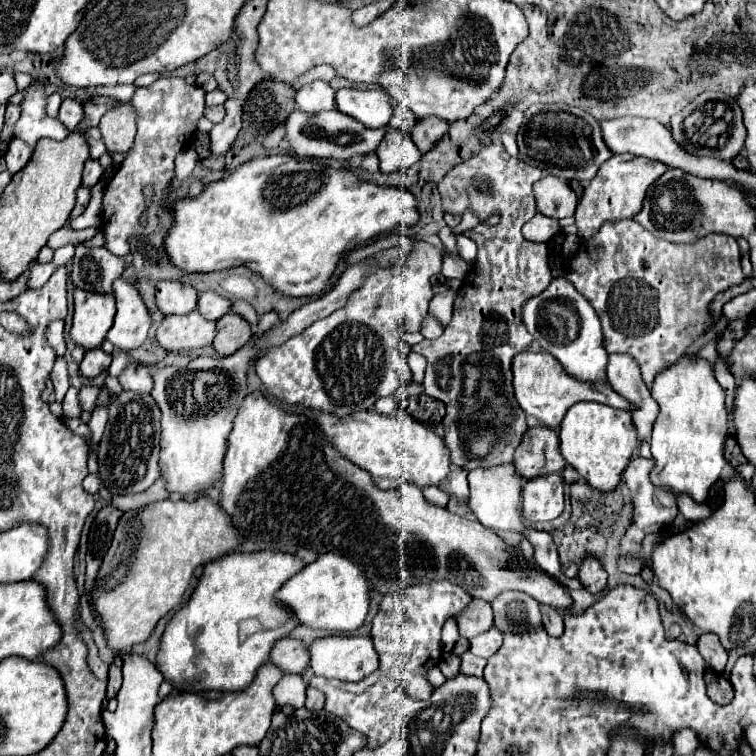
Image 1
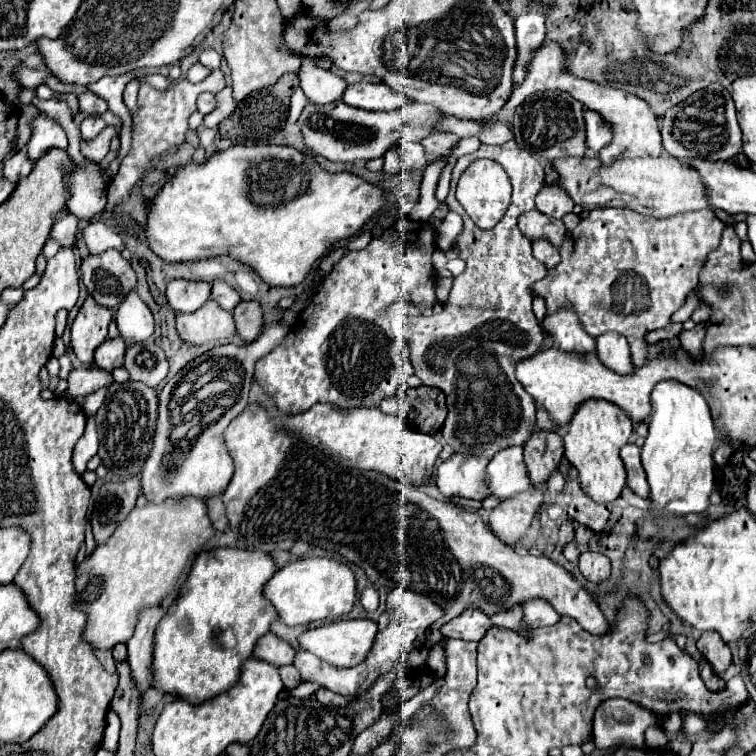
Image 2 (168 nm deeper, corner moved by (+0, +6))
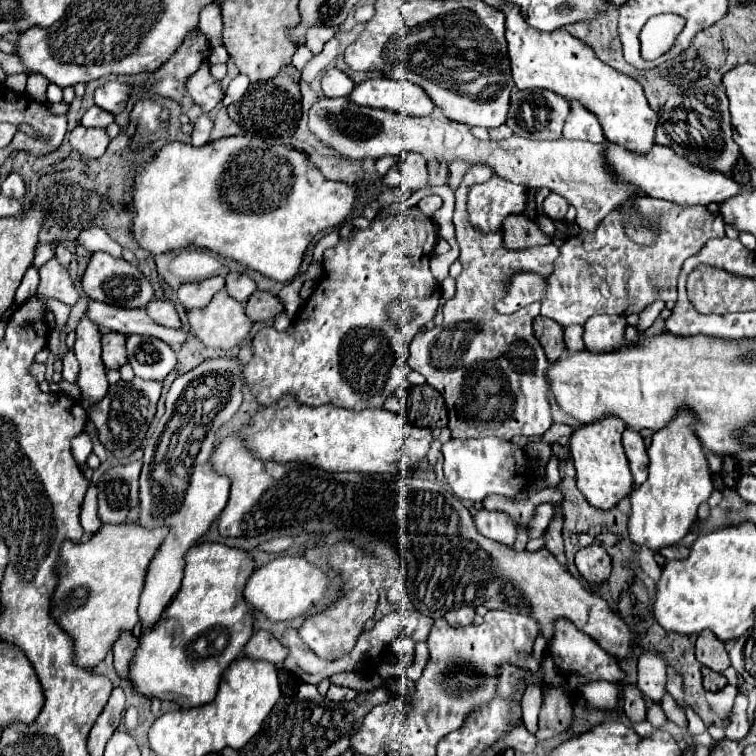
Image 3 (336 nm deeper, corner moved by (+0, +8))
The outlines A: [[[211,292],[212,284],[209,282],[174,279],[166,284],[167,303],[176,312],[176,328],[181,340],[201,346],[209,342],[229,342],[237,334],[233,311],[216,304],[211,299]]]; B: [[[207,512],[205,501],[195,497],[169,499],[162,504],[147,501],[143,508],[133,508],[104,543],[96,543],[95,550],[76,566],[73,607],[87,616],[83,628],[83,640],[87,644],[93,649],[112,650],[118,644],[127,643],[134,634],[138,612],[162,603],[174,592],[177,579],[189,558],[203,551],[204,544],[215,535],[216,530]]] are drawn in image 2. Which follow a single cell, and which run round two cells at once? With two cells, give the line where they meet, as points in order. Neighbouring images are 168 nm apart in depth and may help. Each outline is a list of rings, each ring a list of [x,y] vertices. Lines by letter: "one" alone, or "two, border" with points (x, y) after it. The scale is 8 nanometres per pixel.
A: two, border (210, 299), (207, 299), (194, 311), (176, 313)
B: one

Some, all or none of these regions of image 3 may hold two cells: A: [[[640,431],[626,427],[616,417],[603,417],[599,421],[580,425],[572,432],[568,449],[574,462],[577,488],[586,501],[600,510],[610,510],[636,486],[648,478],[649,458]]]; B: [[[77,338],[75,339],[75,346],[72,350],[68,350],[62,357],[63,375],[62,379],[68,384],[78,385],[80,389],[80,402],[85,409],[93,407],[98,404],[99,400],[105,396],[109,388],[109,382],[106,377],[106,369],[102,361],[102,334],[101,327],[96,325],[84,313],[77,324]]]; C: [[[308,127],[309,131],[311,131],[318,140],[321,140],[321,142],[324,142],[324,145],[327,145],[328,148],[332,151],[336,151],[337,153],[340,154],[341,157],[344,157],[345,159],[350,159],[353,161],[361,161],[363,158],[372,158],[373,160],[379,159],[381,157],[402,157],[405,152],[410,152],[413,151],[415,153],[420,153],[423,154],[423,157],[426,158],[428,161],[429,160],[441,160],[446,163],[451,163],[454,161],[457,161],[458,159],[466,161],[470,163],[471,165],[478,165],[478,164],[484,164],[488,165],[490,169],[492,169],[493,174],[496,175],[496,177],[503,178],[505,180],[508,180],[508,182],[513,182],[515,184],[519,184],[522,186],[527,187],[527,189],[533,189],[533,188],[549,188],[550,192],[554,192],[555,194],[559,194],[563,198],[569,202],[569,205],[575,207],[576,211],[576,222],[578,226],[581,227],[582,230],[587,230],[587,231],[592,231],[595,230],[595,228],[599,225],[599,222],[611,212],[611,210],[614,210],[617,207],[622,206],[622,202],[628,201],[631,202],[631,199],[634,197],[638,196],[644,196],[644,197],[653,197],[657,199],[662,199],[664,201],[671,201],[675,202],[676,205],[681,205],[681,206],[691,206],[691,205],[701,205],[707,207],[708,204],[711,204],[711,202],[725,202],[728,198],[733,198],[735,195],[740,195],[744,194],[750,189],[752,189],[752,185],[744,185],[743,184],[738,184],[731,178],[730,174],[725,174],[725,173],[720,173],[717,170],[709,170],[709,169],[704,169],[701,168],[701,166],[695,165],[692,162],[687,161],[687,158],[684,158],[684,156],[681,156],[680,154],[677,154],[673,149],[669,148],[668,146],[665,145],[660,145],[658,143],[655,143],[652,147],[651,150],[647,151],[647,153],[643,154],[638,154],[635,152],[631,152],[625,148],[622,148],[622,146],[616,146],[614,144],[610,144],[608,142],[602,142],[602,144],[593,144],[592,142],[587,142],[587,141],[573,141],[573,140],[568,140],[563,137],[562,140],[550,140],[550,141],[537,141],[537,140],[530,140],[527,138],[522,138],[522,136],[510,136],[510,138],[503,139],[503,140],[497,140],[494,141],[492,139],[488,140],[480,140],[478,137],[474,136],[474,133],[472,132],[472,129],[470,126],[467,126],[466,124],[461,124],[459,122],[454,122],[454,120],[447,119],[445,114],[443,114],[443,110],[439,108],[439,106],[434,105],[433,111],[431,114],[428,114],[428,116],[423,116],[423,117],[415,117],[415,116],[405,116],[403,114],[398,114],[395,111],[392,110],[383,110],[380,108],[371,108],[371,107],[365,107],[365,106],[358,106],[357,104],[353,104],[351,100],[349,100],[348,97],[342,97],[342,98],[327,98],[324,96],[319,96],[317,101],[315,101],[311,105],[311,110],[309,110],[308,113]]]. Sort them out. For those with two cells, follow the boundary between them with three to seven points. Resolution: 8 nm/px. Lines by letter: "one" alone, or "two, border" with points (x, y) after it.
A: two, border (626, 427), (621, 434), (621, 444), (634, 486)
B: two, border (72, 350), (79, 367), (76, 379), (77, 384)
C: two, border (608, 143), (605, 154), (606, 164), (620, 178), (633, 184), (641, 195)

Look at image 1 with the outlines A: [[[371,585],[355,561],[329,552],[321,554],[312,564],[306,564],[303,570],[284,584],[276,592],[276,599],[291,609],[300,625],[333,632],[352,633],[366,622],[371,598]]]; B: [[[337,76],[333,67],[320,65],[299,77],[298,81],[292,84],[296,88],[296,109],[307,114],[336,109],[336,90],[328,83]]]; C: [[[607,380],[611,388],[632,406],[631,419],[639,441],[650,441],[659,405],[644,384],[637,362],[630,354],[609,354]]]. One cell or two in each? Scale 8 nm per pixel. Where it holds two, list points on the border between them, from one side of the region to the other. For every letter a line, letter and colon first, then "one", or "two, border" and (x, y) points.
A: one
B: two, border (327, 83), (315, 79), (296, 89)
C: one

